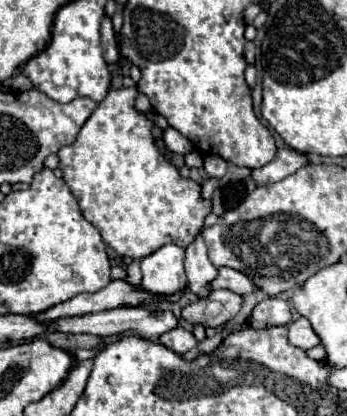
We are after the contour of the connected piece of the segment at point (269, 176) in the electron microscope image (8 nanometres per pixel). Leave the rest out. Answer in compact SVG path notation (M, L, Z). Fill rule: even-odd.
M279 150L275 160L265 164L263 168L257 168L253 170L253 176L255 176L255 182L257 186L259 184L273 184L277 182L277 178L285 178L289 174L293 174L295 170L299 170L303 164L307 164L307 158L301 156L299 152L295 150Z

